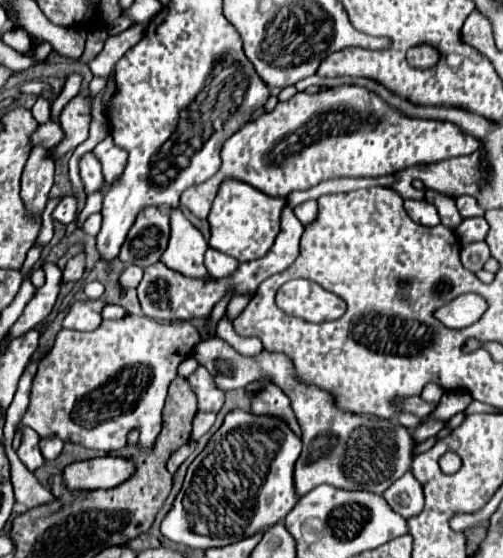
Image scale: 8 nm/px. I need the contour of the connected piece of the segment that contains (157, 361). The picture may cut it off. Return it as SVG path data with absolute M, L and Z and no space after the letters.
M129 315L129 317L123 317L119 321L103 321L95 331L89 331L89 333L81 333L81 331L67 331L67 329L61 329L57 339L55 339L55 347L39 361L39 367L37 367L37 375L33 379L33 385L31 385L31 395L29 395L29 407L21 419L23 425L29 425L31 429L35 429L41 437L59 437L63 439L65 443L81 443L83 447L87 449L99 449L99 451L111 451L111 449L123 449L127 445L127 433L131 429L139 429L141 433L141 441L139 445L143 449L151 449L151 445L155 443L159 431L161 431L161 411L163 411L163 403L165 403L165 397L167 397L167 387L169 383L177 377L177 367L181 361L185 361L193 347L201 341L201 335L199 331L191 325L191 323L169 323L169 325L163 325L163 323L157 323L153 319L147 319L147 317L139 317L139 315Z

